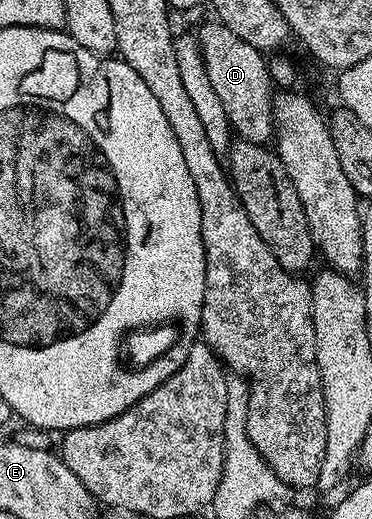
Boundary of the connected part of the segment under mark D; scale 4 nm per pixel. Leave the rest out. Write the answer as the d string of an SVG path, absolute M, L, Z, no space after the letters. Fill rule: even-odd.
M212 21L199 34L201 56L205 59L207 77L211 77L211 89L219 93L219 101L229 116L229 126L248 143L268 144L275 135L273 105L275 86L269 78L269 64L259 48L237 37L220 21Z

